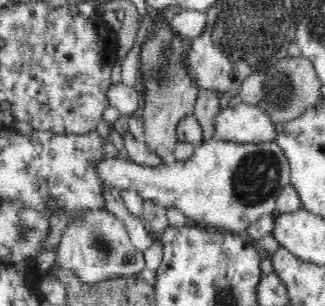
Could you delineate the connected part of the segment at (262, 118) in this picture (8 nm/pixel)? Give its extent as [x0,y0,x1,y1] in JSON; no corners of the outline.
[214,101,275,143]

